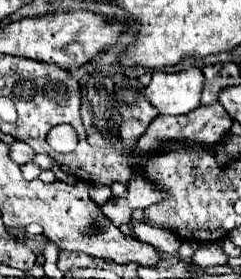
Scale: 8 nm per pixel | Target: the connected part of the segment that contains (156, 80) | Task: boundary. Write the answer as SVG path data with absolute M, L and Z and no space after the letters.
M193 67L181 73L165 73L165 71L155 71L151 77L151 83L145 87L145 97L149 99L149 103L159 111L159 113L167 113L167 115L183 115L193 111L199 105L201 99L201 91L203 91L203 73L201 69Z

